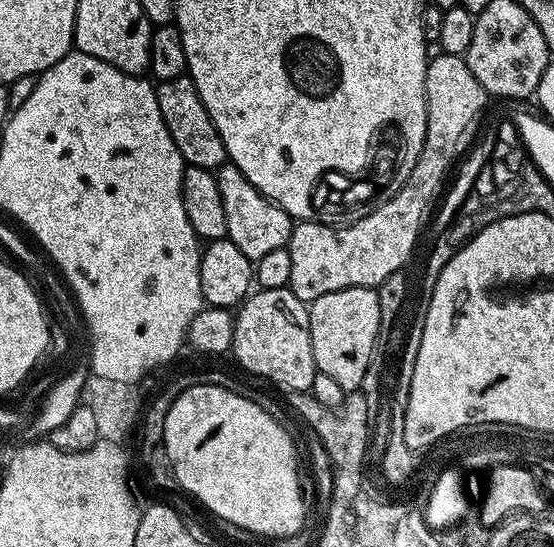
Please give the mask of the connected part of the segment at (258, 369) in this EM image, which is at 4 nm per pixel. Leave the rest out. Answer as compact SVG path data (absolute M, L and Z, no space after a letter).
M286 287L283 289L263 289L258 288L256 291L250 292L249 296L241 302L239 308L236 310L233 319L233 347L231 350L232 356L237 356L237 361L249 373L254 373L257 377L266 377L269 381L274 381L277 385L282 385L285 391L292 391L295 393L304 393L312 390L313 380L317 374L317 364L315 363L315 355L311 351L311 331L309 330L309 306L306 302L300 301L297 296Z

